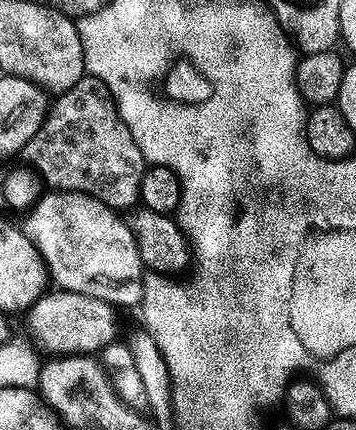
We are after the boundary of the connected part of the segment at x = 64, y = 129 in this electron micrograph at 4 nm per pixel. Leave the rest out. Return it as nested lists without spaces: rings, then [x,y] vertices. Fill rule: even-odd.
[[[86,76],[78,80],[74,88],[63,91],[57,98],[60,99],[51,103],[42,128],[38,128],[35,136],[24,146],[22,158],[29,162],[27,165],[39,175],[41,183],[49,191],[78,192],[102,200],[102,204],[114,211],[131,211],[140,202],[140,181],[146,163],[130,128],[126,128],[126,124],[120,118],[112,93],[106,88],[106,84],[102,84],[102,80]]]

